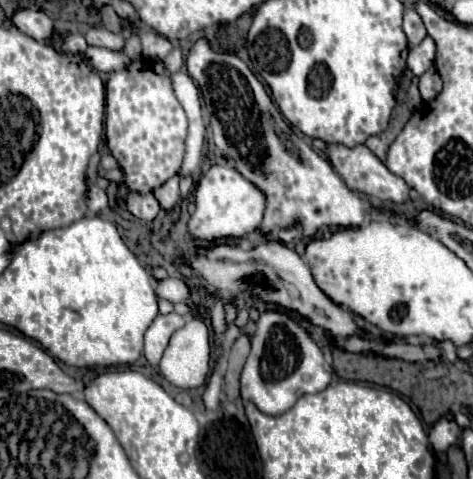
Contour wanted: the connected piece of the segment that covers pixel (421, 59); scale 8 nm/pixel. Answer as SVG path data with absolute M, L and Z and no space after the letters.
M427 36L419 46L409 50L407 68L415 76L421 76L421 74L425 74L433 66L433 60L435 60L435 42Z

